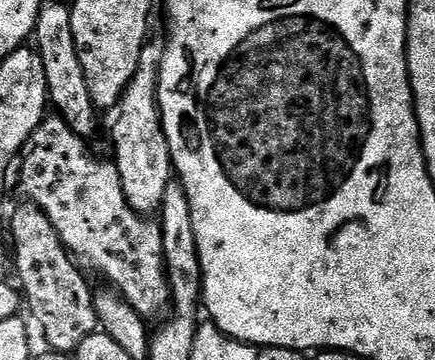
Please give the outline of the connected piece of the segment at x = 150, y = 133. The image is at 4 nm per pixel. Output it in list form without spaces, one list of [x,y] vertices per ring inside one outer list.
[[[146,45],[144,52],[141,54],[139,68],[131,84],[121,96],[119,110],[122,110],[122,114],[118,116],[117,123],[113,126],[113,142],[117,145],[115,161],[117,163],[117,171],[121,177],[121,187],[125,193],[125,199],[129,201],[129,207],[136,214],[142,216],[153,216],[160,211],[167,188],[175,178],[173,153],[169,150],[169,140],[165,136],[165,127],[162,123],[159,109],[159,71],[162,57],[163,50],[160,45]]]

